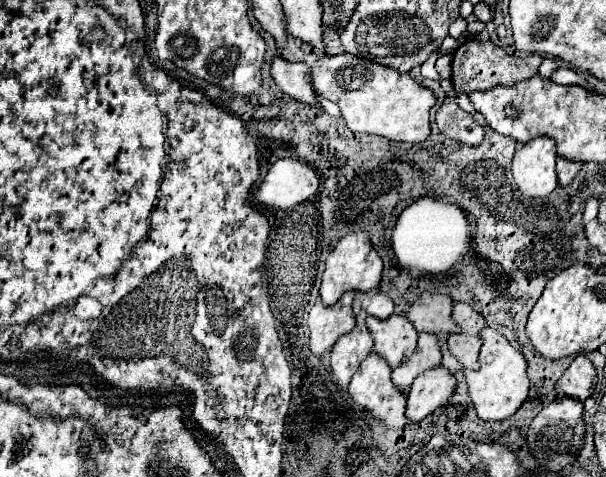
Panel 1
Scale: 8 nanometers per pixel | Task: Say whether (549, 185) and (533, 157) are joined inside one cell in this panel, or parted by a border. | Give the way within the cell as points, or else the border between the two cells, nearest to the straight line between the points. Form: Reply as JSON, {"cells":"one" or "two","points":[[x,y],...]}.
{"cells":"one","points":[[540,171]]}

